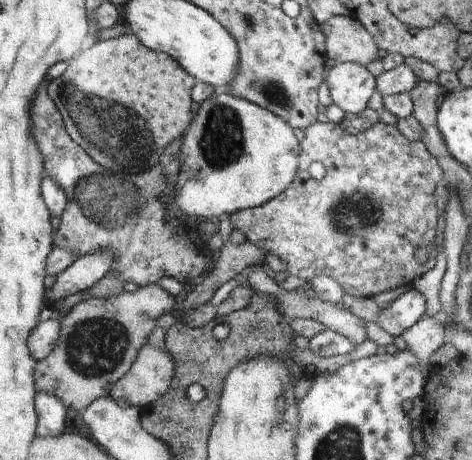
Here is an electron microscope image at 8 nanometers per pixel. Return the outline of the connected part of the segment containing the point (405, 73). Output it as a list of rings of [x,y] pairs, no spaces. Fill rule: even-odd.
[[[402,63],[398,67],[385,70],[376,78],[376,89],[383,97],[409,92],[418,85],[420,76],[408,65]]]

